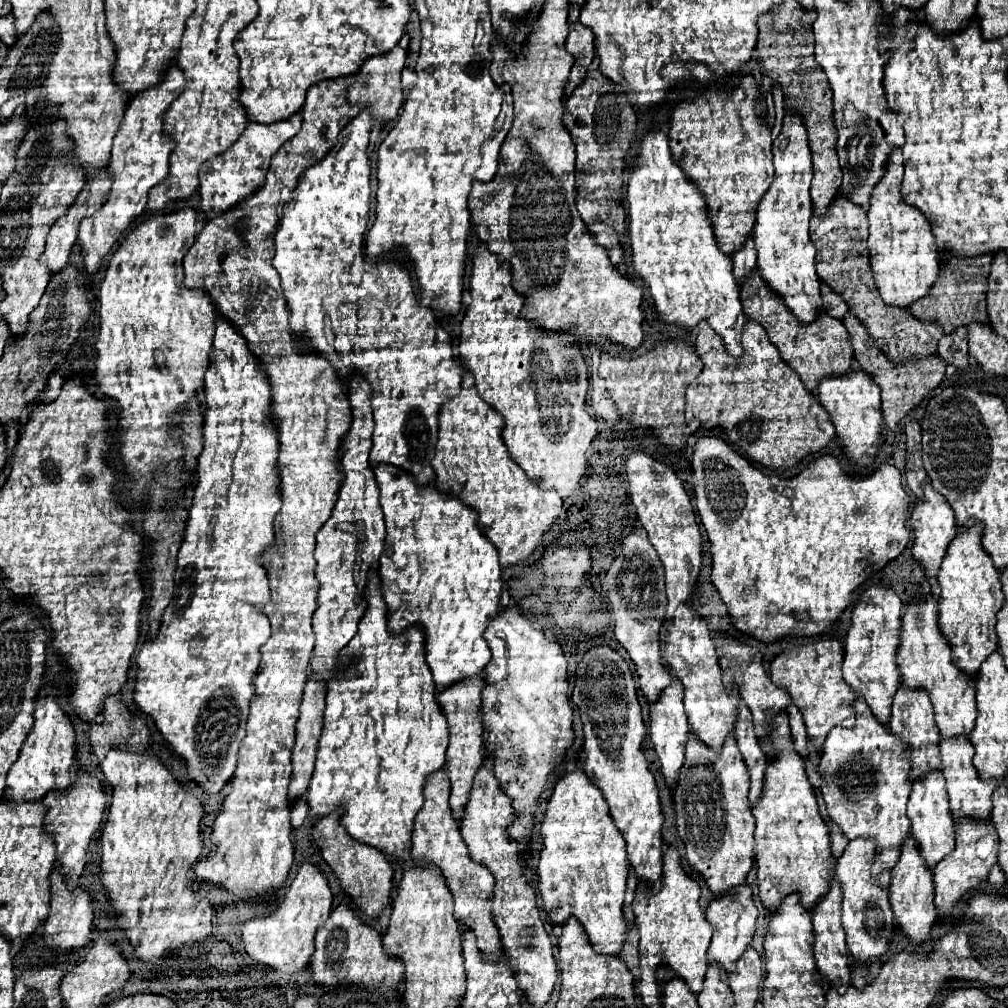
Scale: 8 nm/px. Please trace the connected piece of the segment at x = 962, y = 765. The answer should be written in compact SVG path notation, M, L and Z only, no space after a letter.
M954 737L954 739L944 739L940 741L940 755L942 755L942 765L944 765L944 779L946 779L946 791L950 797L950 813L954 821L962 819L974 819L974 821L988 821L990 811L992 811L992 793L998 787L996 781L984 781L978 777L972 757L974 757L974 747L968 737Z

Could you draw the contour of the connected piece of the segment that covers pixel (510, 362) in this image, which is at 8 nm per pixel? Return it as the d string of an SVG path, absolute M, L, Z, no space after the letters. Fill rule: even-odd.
M478 245L476 249L476 255L474 255L474 269L472 269L472 277L470 277L470 295L472 295L472 303L468 305L466 309L466 315L464 315L464 321L462 321L462 335L460 335L460 345L458 345L458 359L460 363L464 365L464 369L468 369L472 375L474 375L474 381L476 381L476 389L478 389L478 395L490 405L494 407L502 417L504 417L504 429L502 429L502 439L508 447L508 453L510 457L524 469L526 477L532 479L532 481L538 481L542 489L554 489L562 501L570 499L574 495L574 489L578 487L580 479L586 475L586 451L592 443L592 439L596 437L598 433L598 423L588 415L586 411L586 391L588 391L588 371L586 371L586 361L582 357L582 349L578 345L574 347L566 347L564 341L570 339L570 335L562 335L562 333L538 333L538 327L536 325L530 325L528 321L522 321L518 315L522 311L522 297L512 289L512 277L510 277L510 267L508 263L500 265L498 259L494 257L494 253L490 253L486 249L486 245Z

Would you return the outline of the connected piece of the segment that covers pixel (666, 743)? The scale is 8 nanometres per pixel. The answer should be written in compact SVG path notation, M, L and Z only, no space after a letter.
M672 679L672 685L662 691L660 701L650 705L650 739L652 739L654 751L660 759L660 769L666 779L668 789L674 789L678 783L678 773L684 765L684 749L688 743L688 733L690 733L684 705L682 705L682 693L684 693L682 683L678 679Z

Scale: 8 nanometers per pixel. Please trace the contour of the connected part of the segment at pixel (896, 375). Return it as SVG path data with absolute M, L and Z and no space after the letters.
M848 313L848 317L844 319L844 327L850 333L852 339L852 347L854 347L854 357L858 361L858 367L872 375L874 383L880 387L882 391L882 413L884 413L884 423L890 427L890 431L900 431L900 421L914 409L918 407L926 397L930 397L934 393L934 389L940 385L946 365L944 361L934 355L934 357L926 357L922 361L914 361L914 363L906 363L906 365L894 365L892 361L886 361L886 357L882 357L882 353L878 353L878 349L874 347L874 343L870 341L870 337L866 337L866 329L862 329L862 323L854 317L854 313Z

